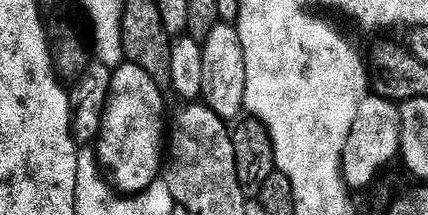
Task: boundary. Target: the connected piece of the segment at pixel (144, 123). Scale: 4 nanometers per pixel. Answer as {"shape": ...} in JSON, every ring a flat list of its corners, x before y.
{"shape":[[124,64,113,71,110,79,110,97,106,99,106,111,102,114,96,153,107,175,134,174,134,194,141,194,152,183,159,181,164,166,162,117,166,114,166,106,162,103,162,90,158,87,161,85,148,72,144,72,144,68,140,68,140,74,146,82,120,78,120,72,124,72]]}

